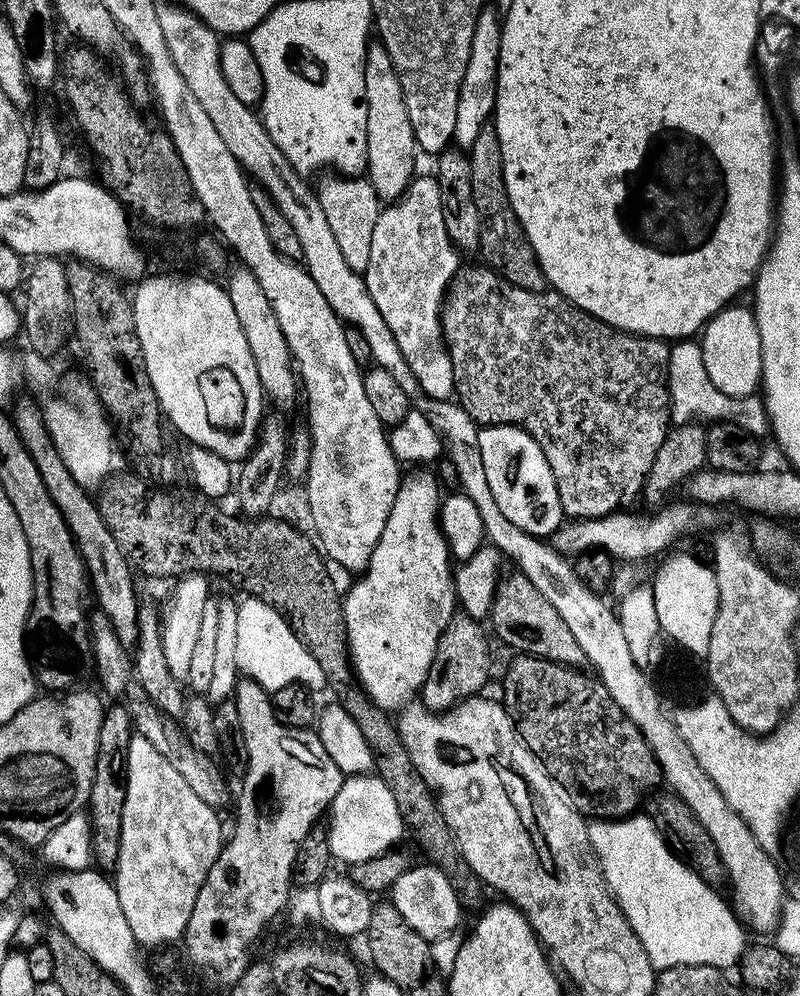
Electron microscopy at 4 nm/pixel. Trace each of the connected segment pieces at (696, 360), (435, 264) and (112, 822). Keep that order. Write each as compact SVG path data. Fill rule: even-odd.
M685 338L677 341L669 349L667 376L669 419L675 425L691 423L693 420L728 422L733 416L732 404L744 404L744 408L752 408L752 412L756 412L756 428L749 428L747 432L757 438L762 438L769 433L770 425L763 399L756 394L746 397L730 396L714 386L714 382L710 380L710 374L706 371L706 362L703 361L699 341Z
M417 175L403 196L385 207L378 222L374 222L370 262L362 273L370 298L393 332L399 350L418 380L421 393L430 399L447 400L456 390L440 314L449 285L462 268L459 255L450 234L446 234L442 190L435 175Z
M123 703L105 709L102 731L99 735L98 758L95 760L95 778L91 786L88 817L92 823L92 855L104 870L115 867L120 849L121 814L125 802L123 774L127 767L129 742L134 735L133 720Z

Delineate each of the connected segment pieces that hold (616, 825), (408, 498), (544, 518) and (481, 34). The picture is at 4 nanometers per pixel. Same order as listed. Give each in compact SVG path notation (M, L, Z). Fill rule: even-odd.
M633 814L619 820L595 819L588 825L588 834L590 836L592 850L598 857L603 876L607 880L607 886L611 890L616 899L616 903L623 911L627 921L630 922L630 926L638 936L639 941L642 942L643 949L646 950L647 957L650 958L650 962L654 969L661 972L680 965L713 965L721 970L729 970L728 968L732 967L733 969L739 963L739 954L744 951L748 942L748 938L746 938L744 934L746 930L742 922L740 922L735 915L731 905L725 899L723 901L718 896L720 894L715 889L704 883L695 871L693 871L692 867L669 846L668 842L660 835L656 826L654 826L654 822L649 816L645 814Z
M414 470L409 477L408 475L401 481L400 489L396 491L394 506L388 515L386 526L380 535L380 541L374 546L372 557L367 568L364 569L360 580L347 593L342 596L342 607L344 609L344 635L348 637L348 654L350 657L350 667L354 673L354 680L359 687L363 688L364 695L372 701L378 708L384 709L385 712L392 714L404 707L405 704L413 703L414 697L419 693L420 687L424 684L424 679L428 676L430 666L434 662L434 654L438 650L440 636L446 630L446 626L451 622L454 613L458 608L456 599L456 585L454 583L453 565L448 565L450 553L448 543L444 541L444 531L440 528L440 505L442 503L442 491L440 484L434 477L428 473L428 470Z
M510 424L484 426L479 434L478 446L481 447L486 479L499 509L524 532L539 538L551 537L561 527L565 515L550 462L546 462L538 442Z
M492 10L481 12L474 26L474 42L470 42L470 58L466 62L466 74L462 74L458 118L453 123L452 139L457 149L471 149L474 138L478 138L478 134L493 119L496 111L496 70L500 63L501 27L501 17Z

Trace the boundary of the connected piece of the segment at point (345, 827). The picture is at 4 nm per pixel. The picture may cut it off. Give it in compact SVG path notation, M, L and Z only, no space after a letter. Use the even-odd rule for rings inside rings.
M378 774L347 775L343 786L329 804L329 818L326 829L330 855L335 861L346 862L348 866L391 851L406 832L393 791Z

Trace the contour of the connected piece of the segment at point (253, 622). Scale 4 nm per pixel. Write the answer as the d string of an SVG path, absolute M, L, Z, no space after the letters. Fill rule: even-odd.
M244 598L240 600L238 616L238 666L247 679L258 682L267 692L282 690L282 686L303 684L309 690L325 687L322 666L308 652L307 646L292 633L287 620L266 602Z

